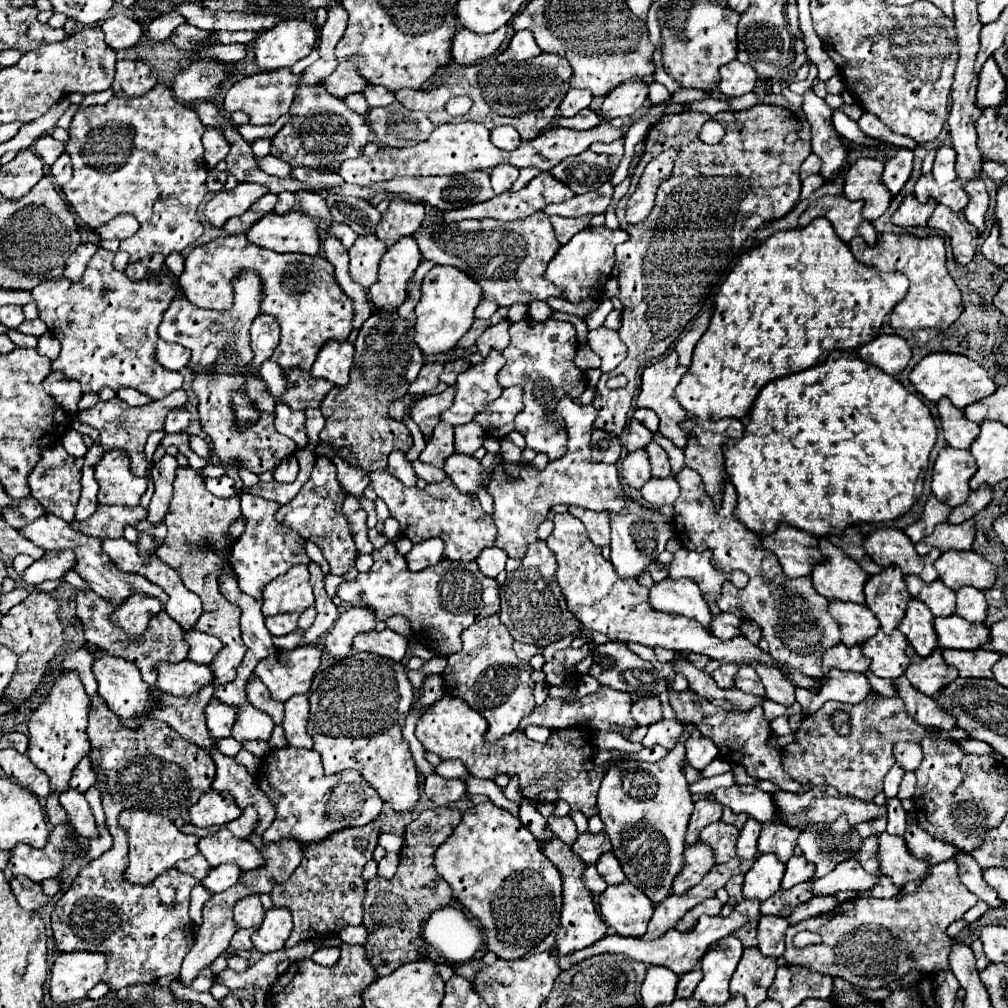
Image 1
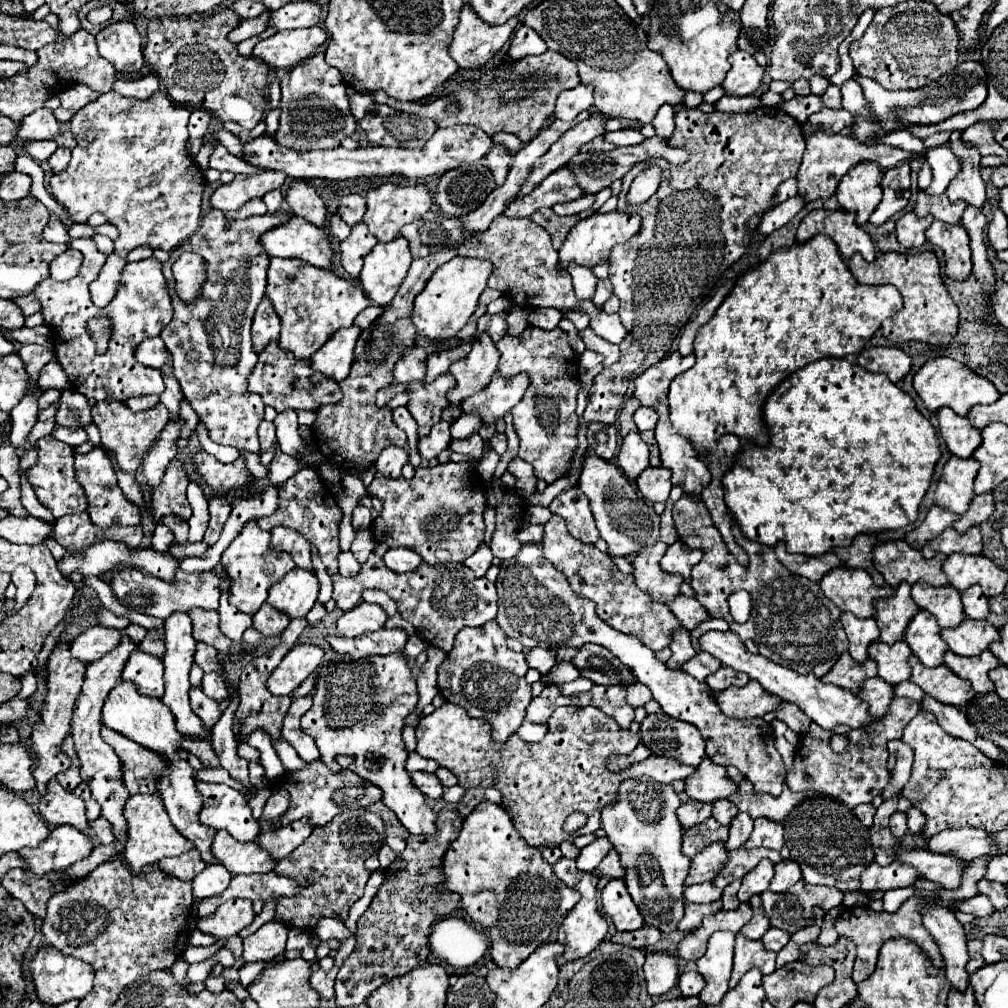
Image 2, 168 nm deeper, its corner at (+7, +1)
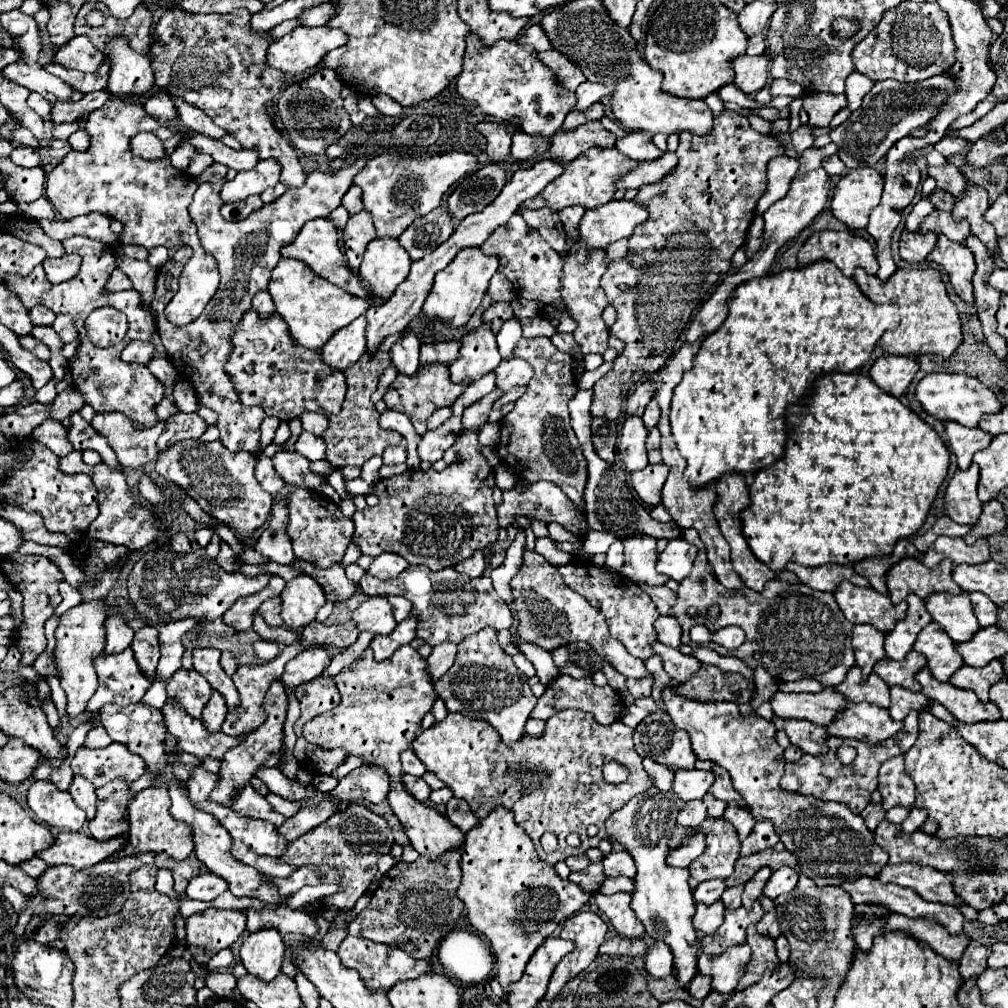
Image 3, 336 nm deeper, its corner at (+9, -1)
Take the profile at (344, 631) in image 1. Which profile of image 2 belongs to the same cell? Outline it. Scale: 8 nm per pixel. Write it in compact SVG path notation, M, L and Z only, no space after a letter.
M363 601L357 607L353 607L351 611L343 613L343 617L339 617L335 635L355 637L355 635L361 635L367 631L377 631L383 627L385 619L387 619L387 615L379 605Z

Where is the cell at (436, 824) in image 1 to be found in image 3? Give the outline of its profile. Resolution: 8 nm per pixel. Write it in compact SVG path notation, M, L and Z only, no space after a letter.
M445 853L439 861L419 857L413 863L399 863L381 877L369 905L349 923L349 933L401 947L417 959L429 959L435 945L455 929L455 923L463 913L463 901L457 897L459 883L459 853Z

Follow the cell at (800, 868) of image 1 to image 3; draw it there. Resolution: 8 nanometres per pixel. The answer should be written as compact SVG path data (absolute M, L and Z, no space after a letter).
M781 867L777 869L771 879L767 881L765 889L763 889L763 895L769 897L769 899L775 899L779 897L781 893L789 893L795 885L797 885L797 871L791 869L791 867Z

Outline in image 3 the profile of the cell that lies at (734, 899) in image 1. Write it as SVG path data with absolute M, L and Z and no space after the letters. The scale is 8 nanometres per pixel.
M727 887L727 889L723 891L721 901L725 903L725 907L727 907L727 909L741 907L741 893L743 893L743 889L739 889L739 887Z

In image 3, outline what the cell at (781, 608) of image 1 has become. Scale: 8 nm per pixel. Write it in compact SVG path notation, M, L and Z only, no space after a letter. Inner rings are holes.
M683 529L683 539L697 545L699 551L691 573L679 583L677 603L669 611L669 615L675 617L683 627L681 643L689 647L709 647L725 657L729 655L739 657L741 661L745 661L749 669L757 669L759 665L763 665L777 681L799 681L799 679L811 677L819 681L823 687L829 687L829 685L835 687L843 683L847 671L855 665L855 655L851 645L853 625L845 619L843 611L839 609L831 593L805 589L803 585L789 585L779 579L769 581L761 593L755 593L751 589L741 589L741 591L723 589L723 585L715 579L715 575L711 573L711 567L707 565L705 545L697 537L697 531ZM711 605L719 607L719 619L715 621L707 619L707 609ZM687 607L697 607L701 617L699 619L687 617L685 613ZM695 623L703 623L711 633L727 625L737 625L745 631L745 643L739 649L725 649L713 641L693 643L689 637L689 629ZM753 653L761 653L761 661L755 661Z

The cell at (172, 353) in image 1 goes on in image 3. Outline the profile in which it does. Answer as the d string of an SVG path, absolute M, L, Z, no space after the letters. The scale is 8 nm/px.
M129 341L129 345L121 351L121 359L125 363L145 365L151 357L153 357L153 345L147 341Z

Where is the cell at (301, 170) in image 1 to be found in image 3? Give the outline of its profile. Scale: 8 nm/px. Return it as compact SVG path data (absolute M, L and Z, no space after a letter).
M195 153L191 159L189 159L189 175L195 179L199 173L201 173L201 169L205 169L205 167L209 167L213 163L213 159L211 157L207 157L207 155L203 155L203 153Z

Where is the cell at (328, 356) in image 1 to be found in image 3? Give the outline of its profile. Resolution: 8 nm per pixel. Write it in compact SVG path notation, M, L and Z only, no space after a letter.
M365 317L355 319L345 329L339 329L323 347L323 361L335 369L347 369L359 361L359 357L367 351L365 341Z

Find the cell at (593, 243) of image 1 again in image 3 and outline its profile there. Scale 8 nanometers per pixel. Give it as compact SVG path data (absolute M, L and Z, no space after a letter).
M613 199L595 209L587 209L579 227L581 239L589 247L605 247L623 237L631 237L633 229L647 221L645 205L627 199Z

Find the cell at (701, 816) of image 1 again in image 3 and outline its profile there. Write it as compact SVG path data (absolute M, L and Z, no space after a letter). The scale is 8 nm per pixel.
M689 801L679 811L677 823L683 827L695 827L695 825L701 825L705 821L705 817L707 817L707 809L705 809L703 801Z

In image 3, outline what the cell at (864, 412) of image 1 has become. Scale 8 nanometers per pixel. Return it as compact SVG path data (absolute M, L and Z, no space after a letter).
M831 373L825 377L819 377L817 383L813 385L813 391L809 397L805 397L799 405L789 407L789 441L785 449L785 457L773 463L771 467L759 471L753 475L753 483L749 487L751 493L751 505L741 513L743 519L743 533L745 539L753 551L753 555L769 565L773 571L783 571L789 561L805 565L805 567L821 567L827 563L837 563L837 565L853 565L865 557L883 557L889 551L893 553L895 543L901 537L911 537L915 535L923 523L925 517L937 497L937 491L941 483L947 477L949 471L949 449L937 435L937 431L921 421L911 409L907 409L899 399L891 397L883 389L879 389L867 375L861 373Z

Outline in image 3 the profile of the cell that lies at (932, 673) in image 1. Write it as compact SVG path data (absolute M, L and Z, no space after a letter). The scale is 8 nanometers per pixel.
M927 669L917 673L917 681L921 685L921 693L947 707L961 723L981 723L1001 719L997 705L981 703L977 695L973 695L973 691L957 689L951 683L937 681Z

